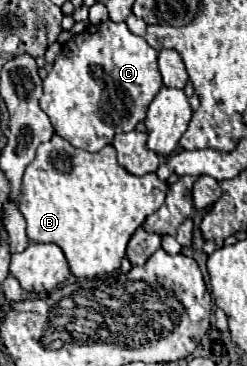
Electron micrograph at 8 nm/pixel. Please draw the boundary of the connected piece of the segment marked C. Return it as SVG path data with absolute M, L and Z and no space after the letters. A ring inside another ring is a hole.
M108 20L98 26L86 26L84 32L76 34L62 46L54 68L44 80L40 108L48 114L58 136L80 150L100 152L112 142L114 134L130 132L146 118L146 110L162 86L162 76L158 72L158 52L148 46L142 36L132 34L124 22Z

